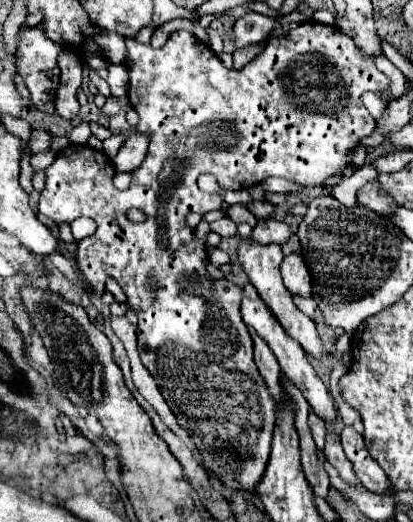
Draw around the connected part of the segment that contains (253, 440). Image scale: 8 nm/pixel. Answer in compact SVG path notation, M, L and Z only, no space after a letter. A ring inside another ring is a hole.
M308 20L308 22L304 22L304 24L300 24L296 30L290 30L286 36L280 36L280 38L270 38L268 40L268 44L266 44L266 48L264 48L264 52L258 56L258 58L254 58L250 64L246 64L240 72L238 70L228 70L222 62L220 62L220 58L212 52L212 48L208 46L208 44L204 44L200 38L196 38L192 32L188 32L188 30L180 30L180 32L174 32L170 38L168 38L168 42L160 48L160 50L154 50L152 46L142 46L142 44L138 44L134 38L126 38L126 48L128 48L128 56L132 58L132 66L128 68L130 70L130 86L128 86L128 98L130 98L130 104L132 104L132 108L140 114L140 122L138 122L138 132L140 134L148 134L150 136L150 148L148 148L148 156L146 156L146 160L140 164L140 168L138 170L134 170L132 172L132 186L128 188L128 190L124 190L124 192L120 192L114 184L112 184L112 178L114 178L114 170L110 170L110 162L112 160L108 160L108 156L104 156L100 150L94 150L94 148L90 148L88 144L82 144L82 146L78 146L78 144L70 144L68 148L64 148L64 150L60 150L58 152L58 156L56 156L56 160L46 168L46 188L42 190L42 194L40 194L40 204L38 204L38 208L40 208L40 212L42 214L46 214L50 220L54 220L54 222L72 222L72 220L76 220L76 218L80 218L80 216L88 216L88 218L92 218L94 222L96 222L96 232L92 234L92 236L88 236L88 238L84 238L84 240L80 240L78 242L78 250L76 250L76 264L78 264L78 270L82 272L82 276L84 276L84 282L86 284L90 284L90 290L94 292L94 296L96 298L100 298L102 296L102 290L104 290L104 278L108 278L108 276L112 276L120 286L122 286L122 290L126 292L126 296L128 296L128 306L136 312L136 316L138 316L138 352L140 352L140 358L142 358L142 364L148 368L148 372L152 374L152 378L156 380L156 384L158 384L158 388L160 388L160 392L162 392L162 396L164 396L164 400L166 400L166 404L170 406L170 410L172 410L172 414L176 416L176 420L178 420L178 426L182 428L182 430L186 430L186 434L188 434L188 438L192 440L192 444L196 446L196 450L200 452L200 456L202 456L202 464L204 464L204 468L206 468L206 472L208 472L208 476L214 476L214 478L218 478L222 484L226 484L228 488L234 488L236 492L254 492L256 490L256 486L260 484L260 480L262 480L262 476L264 476L264 470L266 470L266 464L268 464L268 456L270 456L270 442L272 442L272 430L274 430L274 420L276 420L276 414L274 414L274 400L272 400L272 394L268 392L268 388L266 388L266 382L262 380L262 376L260 376L260 372L258 372L258 368L256 368L256 364L254 364L254 358L252 358L252 338L250 338L250 332L248 332L248 328L246 328L246 324L242 322L242 318L240 318L240 302L242 302L242 288L238 288L236 284L232 284L232 282L228 282L228 280L214 280L210 274L208 274L208 270L206 270L206 258L208 258L208 252L206 252L206 246L204 246L204 242L200 240L200 238L196 238L196 234L194 234L194 230L186 224L186 216L190 214L190 212L210 212L213 210L220 210L222 206L222 198L218 198L218 194L206 194L206 192L200 192L200 188L196 186L196 180L194 180L194 172L202 172L202 174L214 174L216 178L218 178L218 182L220 182L220 186L222 188L228 188L228 190L246 190L246 188L240 188L240 186L256 186L256 184L260 184L262 180L266 180L268 176L280 176L280 178L286 178L286 180L292 180L292 182L296 182L296 184L300 184L300 186L322 186L322 182L328 178L328 176L334 176L334 174L340 174L342 172L342 168L348 164L346 162L346 154L362 140L362 138L366 138L366 136L370 136L372 134L372 130L374 130L374 126L376 126L376 120L370 116L370 112L364 108L364 104L362 104L362 100L360 100L360 96L362 96L362 92L366 92L366 90L374 90L378 96L382 96L384 100L386 100L386 96L384 96L384 90L388 88L388 84L390 84L390 80L388 80L388 76L384 76L378 68L376 68L376 64L372 62L372 60L366 60L366 58L362 58L360 56L360 52L358 52L358 48L356 48L356 44L346 36L346 34L342 34L342 32L338 32L338 28L334 28L334 26L326 26L326 24L320 24L320 22L314 22L314 20ZM130 208L142 208L146 214L148 214L148 220L146 222L142 222L142 224L134 224L134 222L130 222L128 218L126 218L126 212L130 210Z

